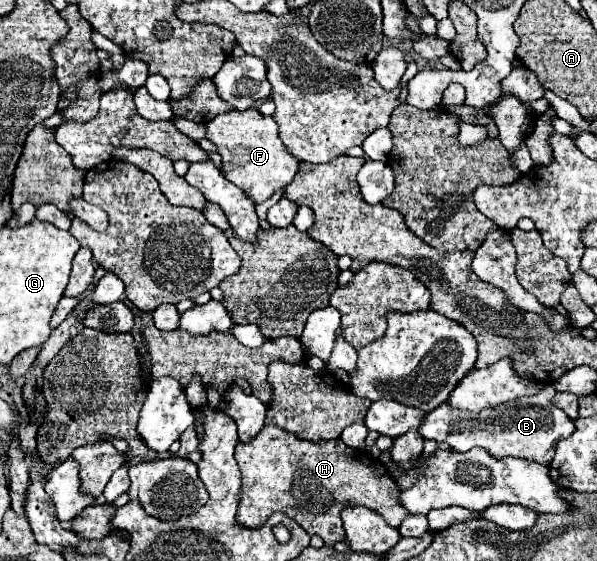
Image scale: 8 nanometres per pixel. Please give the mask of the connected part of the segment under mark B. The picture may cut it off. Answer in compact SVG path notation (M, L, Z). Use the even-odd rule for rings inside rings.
M546 387L538 395L516 399L514 403L504 403L486 411L480 411L478 415L470 415L468 411L452 409L448 403L442 403L434 411L428 411L422 419L418 431L424 439L434 439L438 443L450 445L454 451L470 451L472 447L486 449L492 457L518 457L536 461L542 465L548 465L554 457L554 445L568 437L576 427L574 421L568 419L564 411L550 405L546 397L552 397L554 389Z

